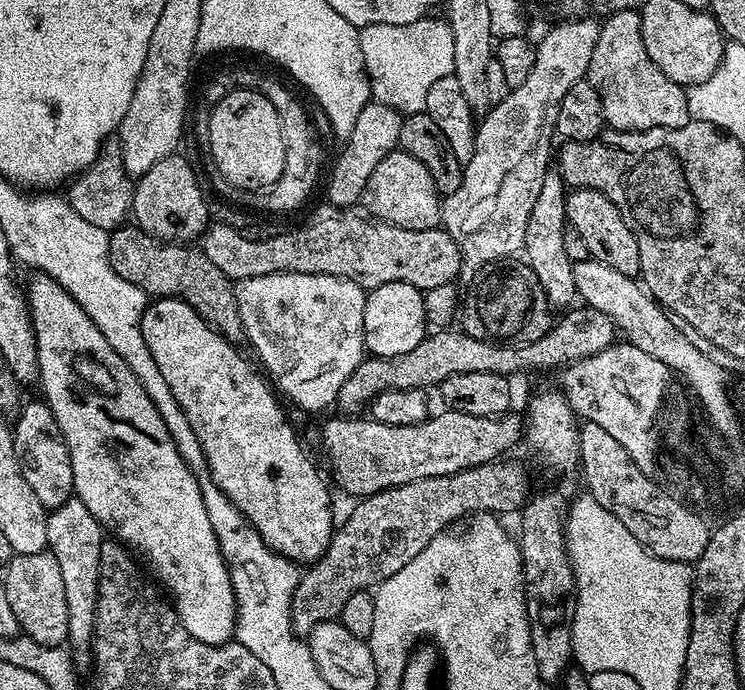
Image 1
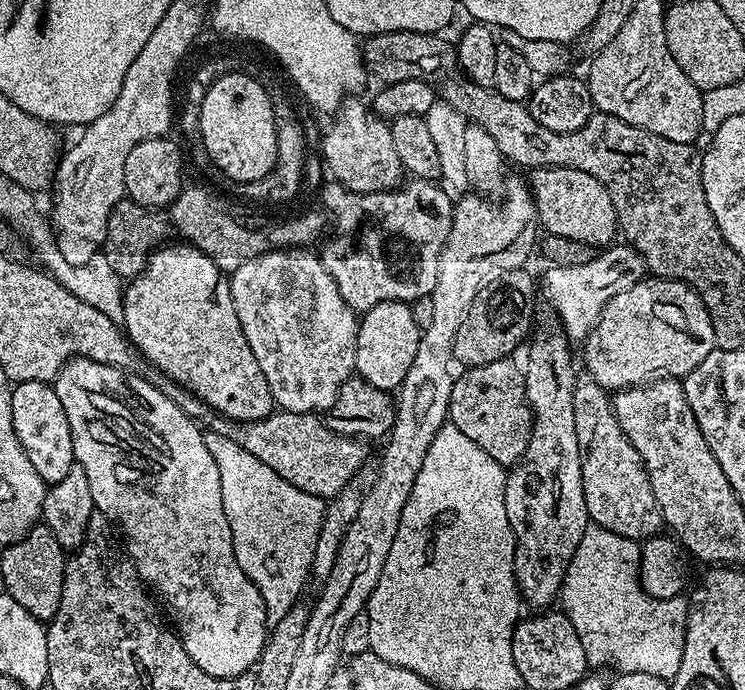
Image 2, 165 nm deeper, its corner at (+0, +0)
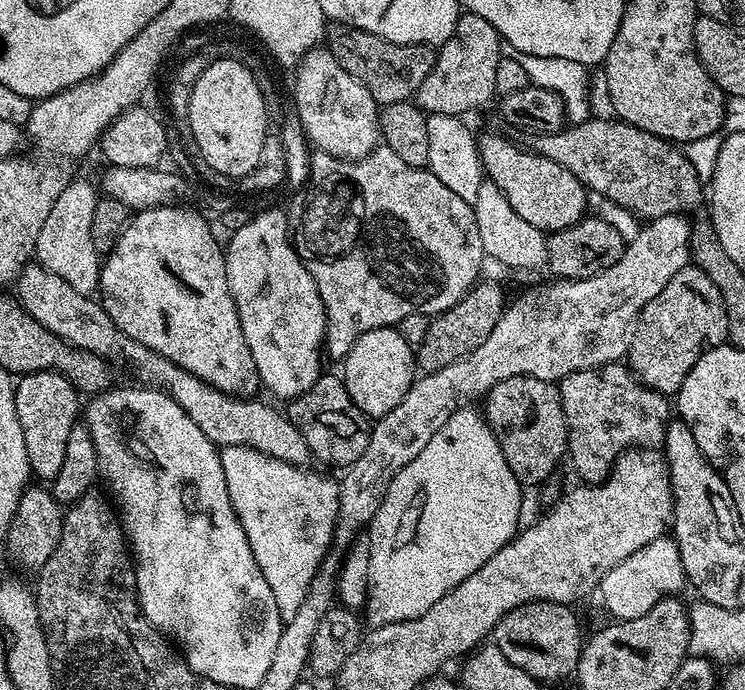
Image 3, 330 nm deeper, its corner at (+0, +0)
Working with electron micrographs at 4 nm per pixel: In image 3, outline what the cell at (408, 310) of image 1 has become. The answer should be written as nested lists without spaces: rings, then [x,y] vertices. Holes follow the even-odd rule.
[[[399,327],[379,328],[378,330],[366,330],[358,342],[348,351],[348,355],[342,361],[342,379],[350,398],[358,410],[362,410],[369,418],[379,418],[390,414],[402,398],[410,390],[417,371],[418,361],[414,355],[413,345],[402,338]]]

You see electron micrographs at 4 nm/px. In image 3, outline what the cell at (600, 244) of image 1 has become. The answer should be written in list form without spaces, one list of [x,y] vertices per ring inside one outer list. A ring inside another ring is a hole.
[[[488,132],[484,137],[481,135],[478,143],[485,177],[492,180],[502,194],[506,194],[506,202],[510,202],[515,212],[530,222],[530,226],[547,234],[566,230],[584,219],[589,211],[589,189],[578,178],[574,178],[566,166],[558,166],[558,162],[542,158],[542,154],[532,151],[531,147],[519,148],[514,141],[496,132]]]

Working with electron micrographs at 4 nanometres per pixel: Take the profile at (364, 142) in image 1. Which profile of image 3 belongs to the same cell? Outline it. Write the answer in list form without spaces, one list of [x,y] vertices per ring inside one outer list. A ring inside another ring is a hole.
[[[464,12],[454,26],[454,34],[439,45],[436,61],[426,78],[414,89],[415,103],[426,114],[450,114],[463,117],[464,112],[480,108],[491,96],[497,95],[494,78],[502,55],[502,41],[498,30],[478,18],[478,14]]]

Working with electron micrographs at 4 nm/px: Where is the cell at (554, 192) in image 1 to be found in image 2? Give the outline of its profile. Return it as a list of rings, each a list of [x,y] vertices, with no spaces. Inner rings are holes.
[[[551,323],[541,328],[539,325],[527,345],[528,365],[525,363],[522,371],[526,398],[532,407],[532,433],[526,454],[504,477],[506,518],[510,518],[516,543],[516,587],[522,593],[523,603],[532,610],[548,610],[555,600],[557,603],[569,579],[568,567],[573,567],[582,534],[590,523],[582,490],[578,433],[574,431],[574,386],[578,373],[572,361],[573,345],[559,323]]]

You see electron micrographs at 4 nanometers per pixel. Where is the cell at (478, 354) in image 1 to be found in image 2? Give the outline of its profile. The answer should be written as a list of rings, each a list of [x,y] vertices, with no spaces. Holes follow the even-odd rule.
[[[645,278],[634,286],[614,294],[614,298],[610,298],[610,302],[606,302],[598,322],[590,330],[588,337],[582,342],[582,348],[584,348],[584,364],[588,367],[587,375],[595,384],[609,390],[638,388],[657,378],[683,378],[696,369],[698,362],[702,362],[702,358],[706,358],[706,354],[715,352],[717,349],[716,339],[714,338],[714,322],[710,322],[710,314],[706,310],[700,295],[689,284],[683,284],[681,280],[665,280],[663,278]]]

